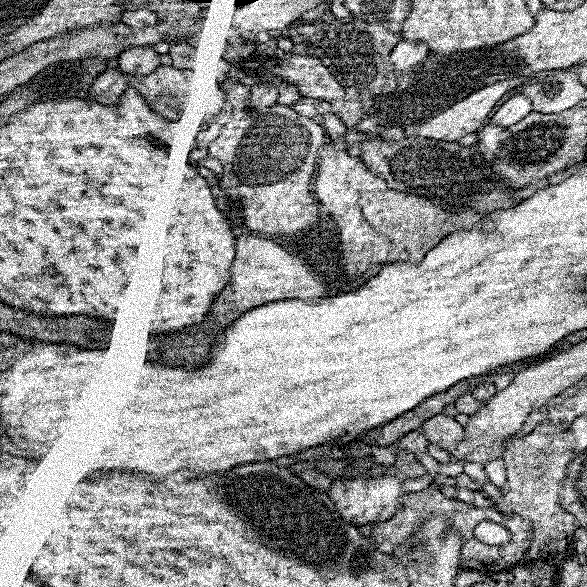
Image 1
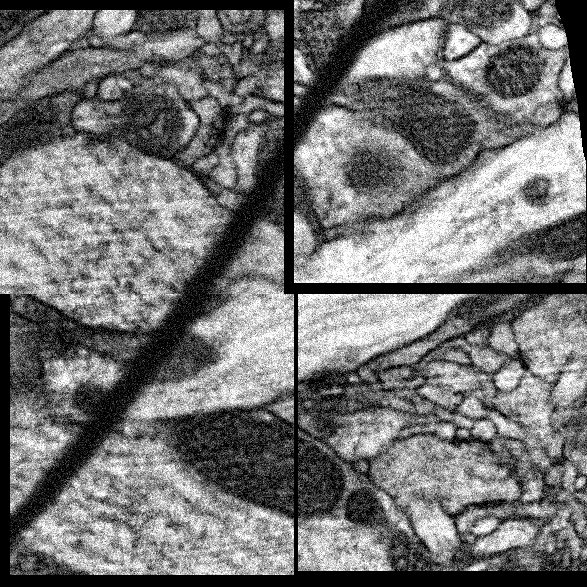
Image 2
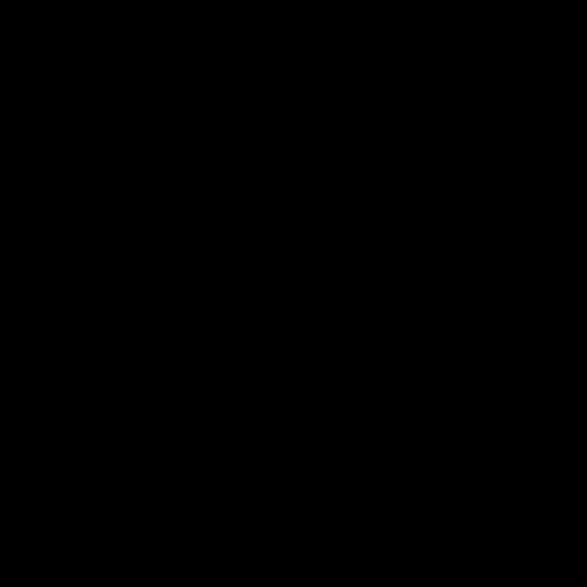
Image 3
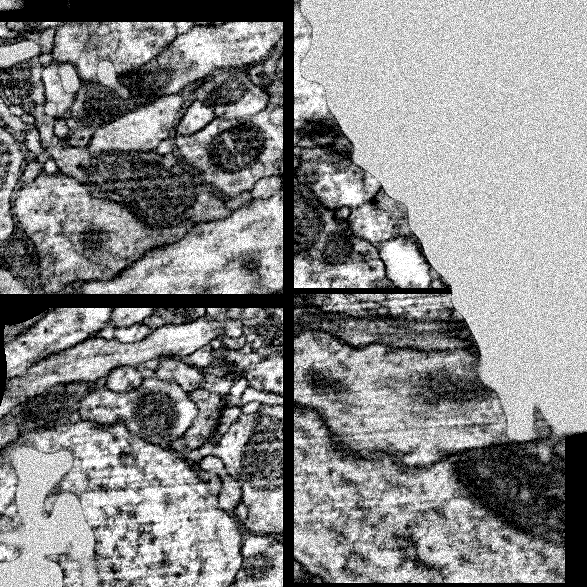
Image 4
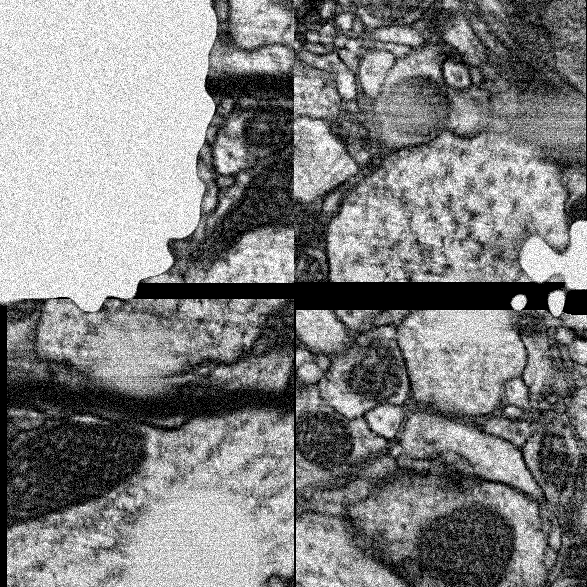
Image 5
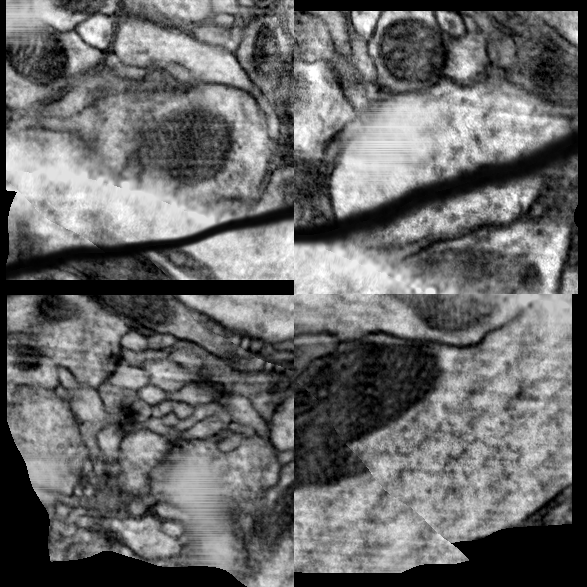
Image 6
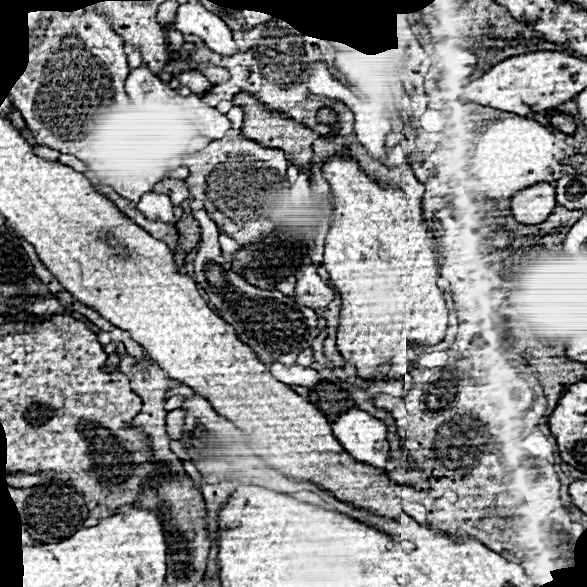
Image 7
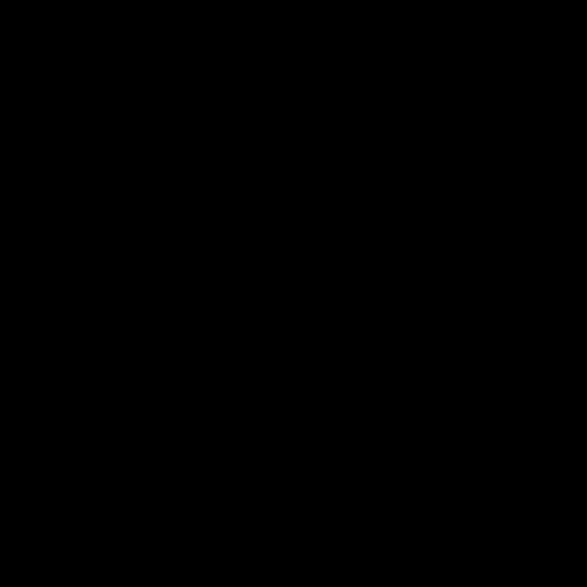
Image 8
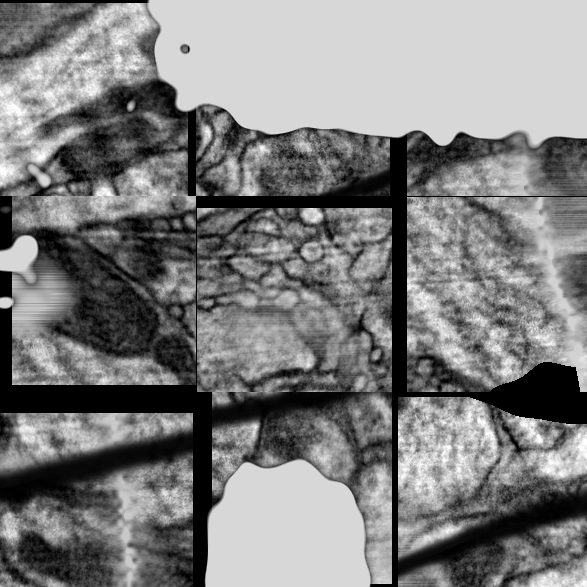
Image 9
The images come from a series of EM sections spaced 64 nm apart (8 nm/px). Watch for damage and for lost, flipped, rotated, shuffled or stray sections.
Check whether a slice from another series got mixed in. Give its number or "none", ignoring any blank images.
7

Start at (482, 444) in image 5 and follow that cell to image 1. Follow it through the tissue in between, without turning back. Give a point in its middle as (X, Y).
(465, 118)

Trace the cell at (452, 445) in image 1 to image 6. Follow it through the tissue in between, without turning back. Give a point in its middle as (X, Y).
(169, 376)

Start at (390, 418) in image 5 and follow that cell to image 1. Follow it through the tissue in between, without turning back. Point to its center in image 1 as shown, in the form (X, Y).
(517, 108)

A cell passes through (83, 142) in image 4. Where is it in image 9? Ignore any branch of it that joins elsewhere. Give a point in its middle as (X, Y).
(377, 156)

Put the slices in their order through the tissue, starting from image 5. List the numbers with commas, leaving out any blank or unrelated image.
5, 6, 9, 2, 4, 1

